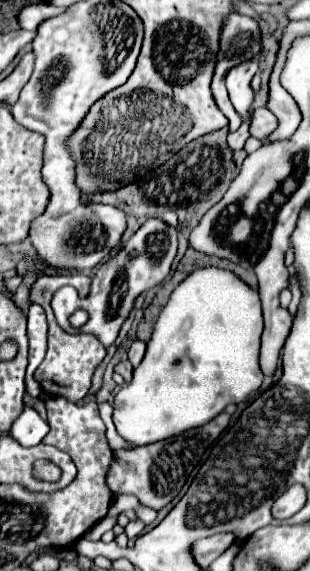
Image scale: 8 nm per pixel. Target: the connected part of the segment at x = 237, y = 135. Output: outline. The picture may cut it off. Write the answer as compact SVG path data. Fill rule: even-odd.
M242 122L242 126L236 132L228 134L228 148L230 150L242 150L244 142L248 140L248 122Z

